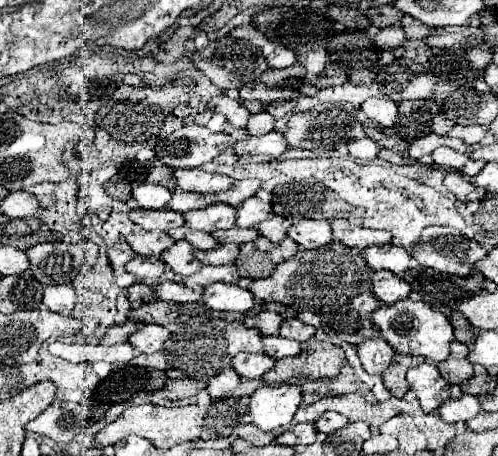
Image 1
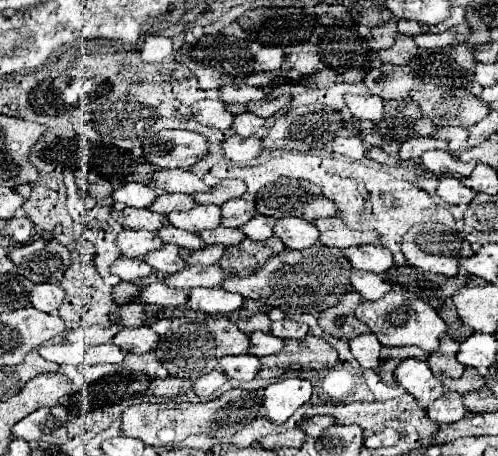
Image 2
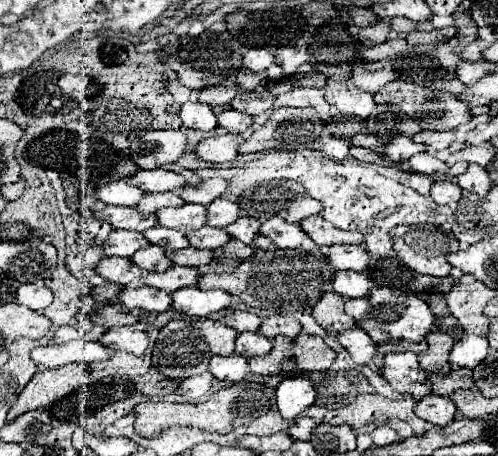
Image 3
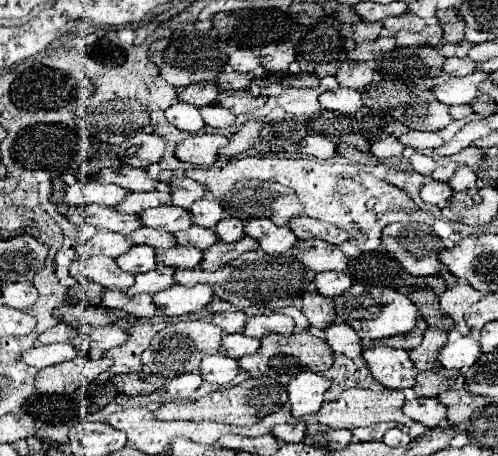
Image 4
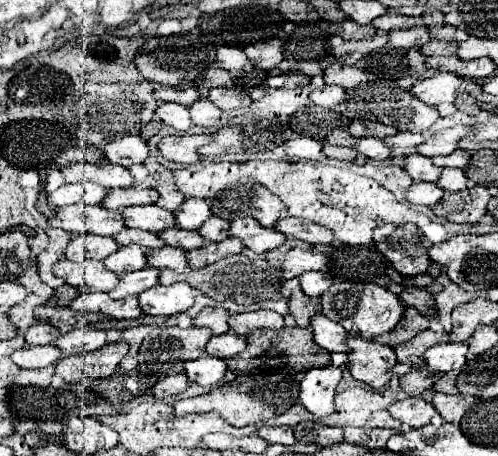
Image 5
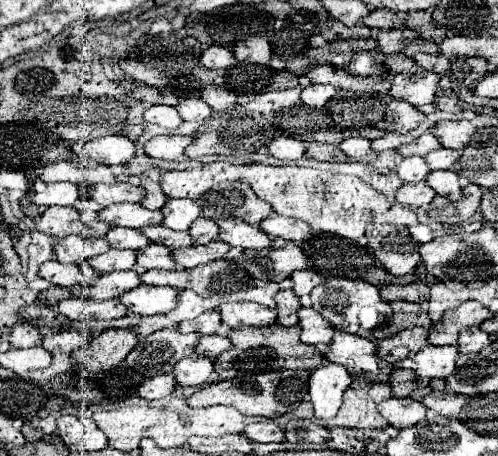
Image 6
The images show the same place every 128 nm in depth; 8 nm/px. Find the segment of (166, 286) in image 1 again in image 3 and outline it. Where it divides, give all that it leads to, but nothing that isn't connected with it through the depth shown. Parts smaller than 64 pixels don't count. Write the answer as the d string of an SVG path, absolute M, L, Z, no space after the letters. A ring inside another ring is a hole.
M142 286L142 288L122 288L122 292L118 294L120 304L126 306L128 310L146 310L146 312L166 312L170 310L172 298L168 292L158 290L158 288L150 288L150 286Z

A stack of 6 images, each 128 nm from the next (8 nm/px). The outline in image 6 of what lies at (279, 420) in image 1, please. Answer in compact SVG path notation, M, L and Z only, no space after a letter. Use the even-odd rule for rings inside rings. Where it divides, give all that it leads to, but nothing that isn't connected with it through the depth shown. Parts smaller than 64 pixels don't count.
M326 364L312 372L310 376L310 398L316 410L316 416L330 420L338 414L344 392L352 384L352 374L338 364Z

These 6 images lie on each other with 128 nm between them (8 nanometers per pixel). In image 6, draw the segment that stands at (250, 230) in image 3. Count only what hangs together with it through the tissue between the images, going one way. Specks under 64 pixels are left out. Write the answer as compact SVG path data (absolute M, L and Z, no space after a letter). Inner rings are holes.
M202 216L192 224L192 228L188 228L188 234L192 236L194 244L208 244L218 238L218 224Z

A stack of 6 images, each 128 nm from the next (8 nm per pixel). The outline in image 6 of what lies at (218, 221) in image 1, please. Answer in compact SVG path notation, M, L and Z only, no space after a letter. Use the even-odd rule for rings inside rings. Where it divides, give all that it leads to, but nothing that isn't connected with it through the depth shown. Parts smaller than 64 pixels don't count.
M112 204L108 208L102 208L98 216L110 226L144 228L152 224L162 224L162 214L158 210L146 210L140 204Z

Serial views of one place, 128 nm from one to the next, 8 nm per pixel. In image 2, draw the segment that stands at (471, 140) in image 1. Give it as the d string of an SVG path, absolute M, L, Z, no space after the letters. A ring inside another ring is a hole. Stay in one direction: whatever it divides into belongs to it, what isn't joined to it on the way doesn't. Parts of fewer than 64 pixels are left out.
M440 128L432 138L446 140L448 142L448 150L456 152L456 150L460 150L466 144L468 130L466 128Z

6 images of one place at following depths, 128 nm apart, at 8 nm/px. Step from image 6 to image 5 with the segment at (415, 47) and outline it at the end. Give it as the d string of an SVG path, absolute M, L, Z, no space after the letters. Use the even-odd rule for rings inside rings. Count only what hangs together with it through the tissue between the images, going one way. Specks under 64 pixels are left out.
M428 40L428 44L424 44L422 48L418 48L424 56L432 56L432 54L442 54L442 56L450 56L456 52L456 42L444 42L444 40Z

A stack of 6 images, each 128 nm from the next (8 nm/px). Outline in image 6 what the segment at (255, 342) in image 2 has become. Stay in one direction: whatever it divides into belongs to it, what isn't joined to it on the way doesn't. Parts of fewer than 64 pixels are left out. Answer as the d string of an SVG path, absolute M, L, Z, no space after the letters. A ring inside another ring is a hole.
M212 334L212 336L202 336L200 338L200 344L196 346L196 352L208 360L214 360L216 356L220 356L222 352L226 352L230 348L230 340L226 336L218 336L218 334Z

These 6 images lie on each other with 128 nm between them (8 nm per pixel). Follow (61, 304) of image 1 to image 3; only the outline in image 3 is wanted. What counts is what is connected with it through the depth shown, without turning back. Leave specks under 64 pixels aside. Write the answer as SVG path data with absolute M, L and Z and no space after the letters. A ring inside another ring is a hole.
M22 284L16 290L16 302L30 310L44 310L52 302L52 292L42 284Z

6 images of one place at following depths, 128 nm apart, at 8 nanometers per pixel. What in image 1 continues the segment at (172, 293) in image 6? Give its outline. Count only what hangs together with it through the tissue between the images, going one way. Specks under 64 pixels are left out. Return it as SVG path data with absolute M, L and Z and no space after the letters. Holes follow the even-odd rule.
M212 284L204 288L200 302L212 310L248 312L254 306L254 296L236 284Z

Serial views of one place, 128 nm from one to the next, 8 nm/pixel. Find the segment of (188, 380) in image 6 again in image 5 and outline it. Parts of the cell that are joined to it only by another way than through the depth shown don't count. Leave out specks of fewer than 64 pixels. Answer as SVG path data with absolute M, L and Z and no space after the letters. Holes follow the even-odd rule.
M210 354L198 356L196 360L188 360L188 364L184 364L184 374L188 376L188 380L200 386L218 386L224 378L224 372L226 362Z

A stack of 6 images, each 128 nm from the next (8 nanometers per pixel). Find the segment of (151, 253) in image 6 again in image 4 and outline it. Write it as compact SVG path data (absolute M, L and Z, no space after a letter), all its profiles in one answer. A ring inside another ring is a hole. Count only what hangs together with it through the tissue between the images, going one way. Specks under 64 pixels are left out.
M172 246L168 250L156 250L156 260L170 268L196 268L202 260L202 250L188 246Z

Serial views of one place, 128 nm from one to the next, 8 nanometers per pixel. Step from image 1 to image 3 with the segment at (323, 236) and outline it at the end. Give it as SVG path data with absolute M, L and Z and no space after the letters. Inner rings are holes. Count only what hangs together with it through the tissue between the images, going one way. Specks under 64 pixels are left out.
M272 216L270 220L260 224L260 234L268 236L276 248L298 248L308 236L302 232L298 224L290 224L280 216Z

